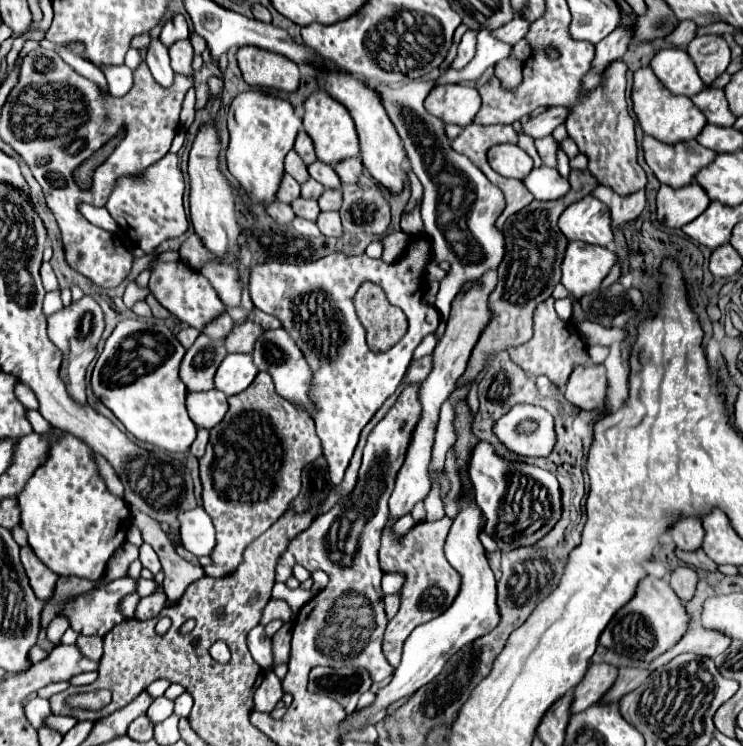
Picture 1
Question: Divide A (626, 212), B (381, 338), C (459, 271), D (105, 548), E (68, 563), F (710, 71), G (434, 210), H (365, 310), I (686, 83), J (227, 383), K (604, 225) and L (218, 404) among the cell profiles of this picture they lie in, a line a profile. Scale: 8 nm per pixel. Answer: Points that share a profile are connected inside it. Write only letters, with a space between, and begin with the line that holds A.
A
B H
C G
D E
F
I
J
K
L

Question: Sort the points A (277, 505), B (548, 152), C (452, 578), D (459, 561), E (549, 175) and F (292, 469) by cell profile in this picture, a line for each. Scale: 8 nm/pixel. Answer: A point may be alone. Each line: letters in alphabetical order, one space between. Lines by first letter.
A F
B
C
D
E

